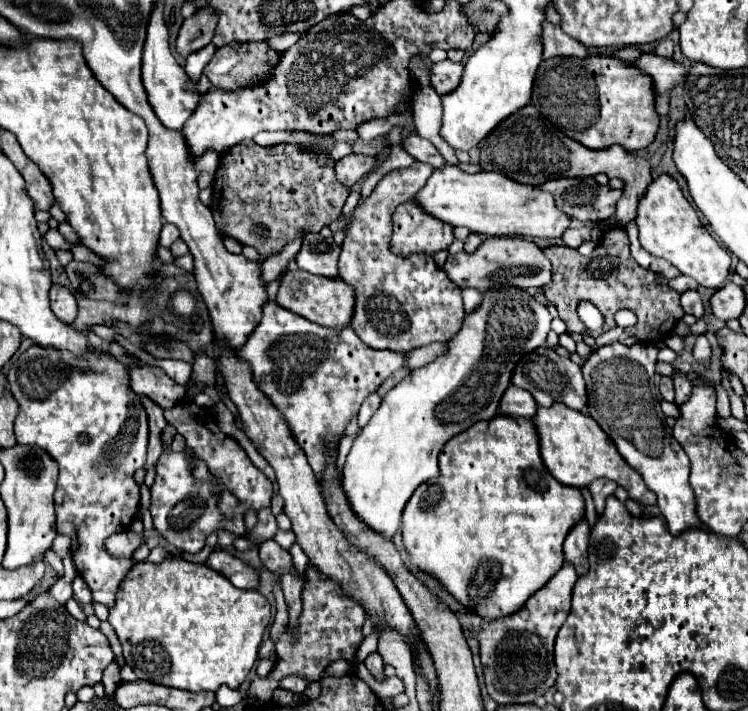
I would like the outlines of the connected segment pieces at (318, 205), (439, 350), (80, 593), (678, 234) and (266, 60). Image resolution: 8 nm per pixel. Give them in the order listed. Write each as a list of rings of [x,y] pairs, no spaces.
[[[324,134],[318,138],[324,138],[324,146],[316,152],[304,152],[292,144],[264,148],[252,140],[246,140],[226,152],[220,158],[220,168],[216,172],[216,182],[212,188],[214,200],[210,204],[218,232],[236,238],[240,244],[254,246],[262,258],[268,258],[270,254],[280,252],[284,244],[290,242],[300,230],[320,232],[324,226],[336,220],[342,214],[342,206],[350,194],[350,188],[342,186],[334,176],[334,164],[328,160],[328,152],[334,146],[330,142],[330,136]]]
[[[434,342],[434,344],[428,344],[424,348],[416,348],[412,352],[406,354],[406,362],[404,362],[404,368],[420,368],[432,360],[436,360],[436,356],[444,354],[446,352],[446,342]]]
[[[76,576],[76,580],[74,580],[74,598],[76,598],[80,604],[90,604],[90,602],[92,602],[92,598],[90,598],[90,588],[86,586],[86,582],[84,582],[80,576]]]
[[[668,174],[658,176],[640,198],[636,224],[640,228],[640,244],[650,254],[672,262],[684,276],[692,276],[700,286],[720,288],[730,272],[730,254],[712,238],[700,222],[694,206],[686,200],[676,180]]]
[[[266,42],[228,44],[216,50],[204,74],[216,88],[242,88],[244,84],[256,84],[272,72],[272,64],[280,60],[278,50],[272,50]]]

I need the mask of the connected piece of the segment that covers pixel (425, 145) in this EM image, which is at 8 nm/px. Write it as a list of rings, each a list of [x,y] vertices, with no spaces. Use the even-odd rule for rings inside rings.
[[[408,136],[402,146],[418,162],[432,164],[434,168],[440,168],[440,166],[446,164],[444,158],[442,158],[442,154],[434,148],[434,144],[428,142],[428,140],[424,140],[424,138],[420,138],[420,136]]]

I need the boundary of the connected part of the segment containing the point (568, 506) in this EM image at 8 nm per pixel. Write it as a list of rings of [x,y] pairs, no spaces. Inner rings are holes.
[[[494,416],[492,420],[482,420],[472,424],[472,428],[464,430],[460,436],[452,436],[440,450],[440,476],[436,480],[428,480],[416,488],[412,494],[412,500],[408,500],[404,514],[402,514],[402,536],[404,536],[404,546],[412,558],[412,562],[418,564],[418,568],[430,572],[436,576],[444,588],[456,596],[470,612],[476,612],[480,618],[500,618],[500,616],[510,616],[514,614],[528,596],[532,596],[536,590],[540,590],[564,564],[564,554],[562,554],[562,544],[570,528],[584,518],[584,498],[578,488],[568,488],[560,482],[554,480],[554,476],[544,468],[544,462],[540,460],[540,438],[536,436],[536,428],[532,420],[526,418],[512,418],[512,416]]]

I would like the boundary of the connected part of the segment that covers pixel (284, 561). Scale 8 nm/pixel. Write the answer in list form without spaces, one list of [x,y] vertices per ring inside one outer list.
[[[266,540],[260,544],[260,558],[262,564],[272,570],[274,574],[284,574],[284,572],[294,572],[290,564],[290,556],[286,550],[282,550],[274,540]]]

